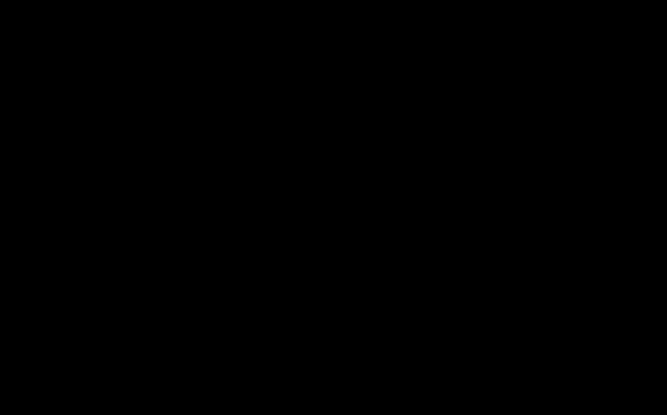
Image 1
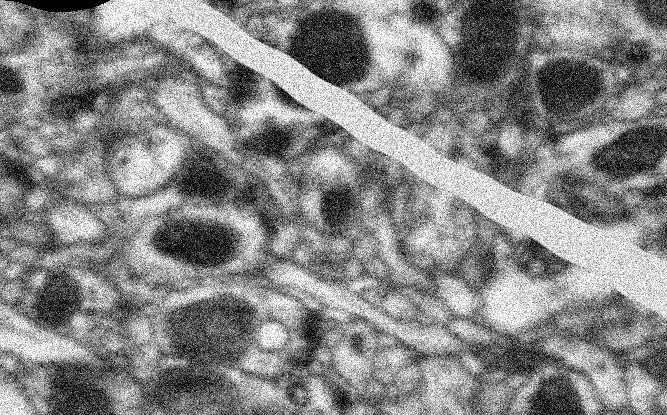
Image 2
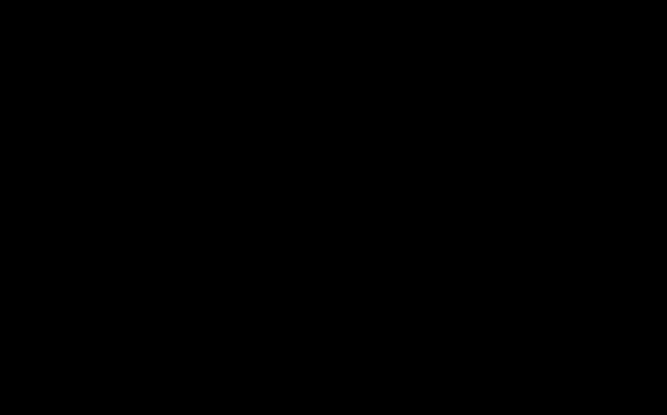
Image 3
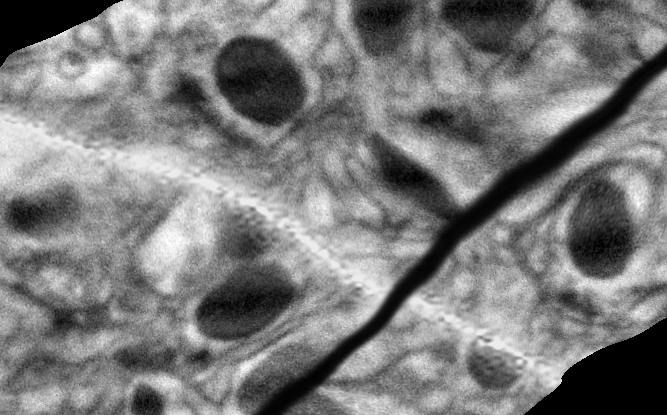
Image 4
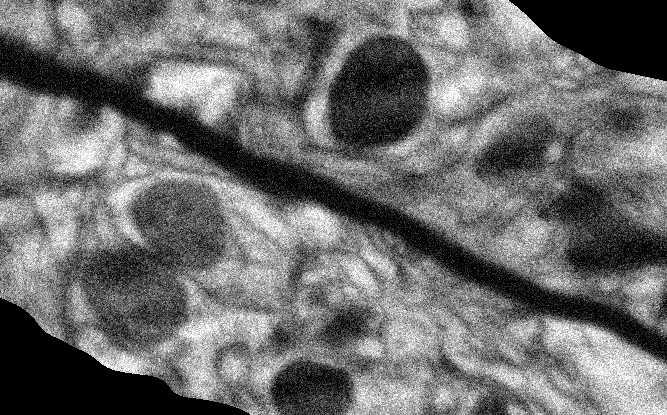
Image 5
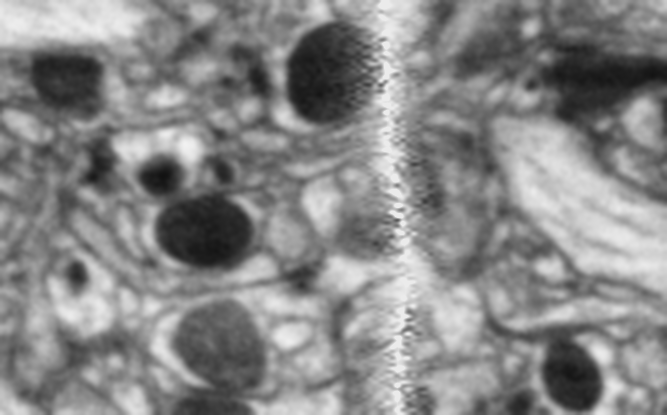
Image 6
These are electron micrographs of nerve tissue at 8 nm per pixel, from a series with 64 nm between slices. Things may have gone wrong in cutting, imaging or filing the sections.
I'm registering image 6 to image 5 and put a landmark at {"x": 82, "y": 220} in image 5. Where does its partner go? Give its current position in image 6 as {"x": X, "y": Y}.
{"x": 142, "y": 382}

